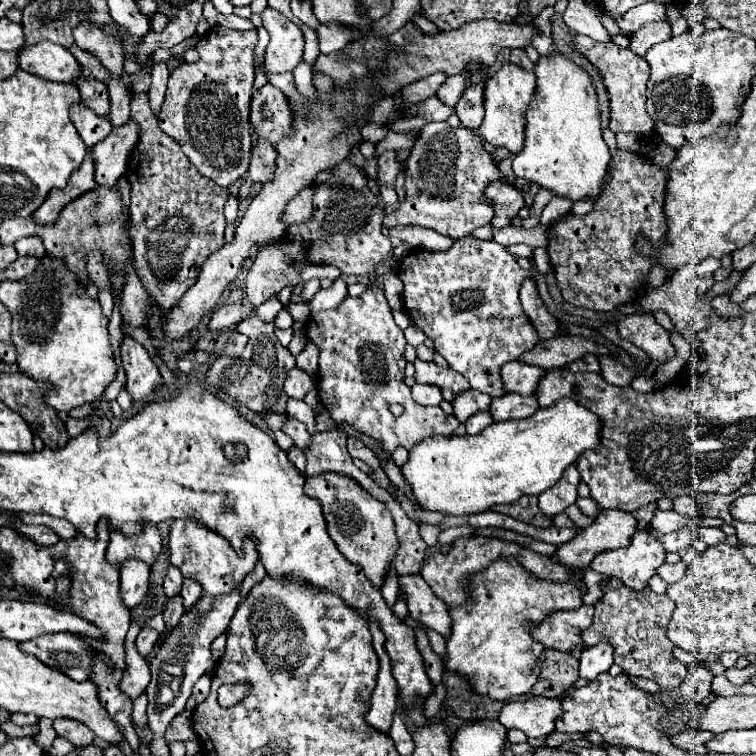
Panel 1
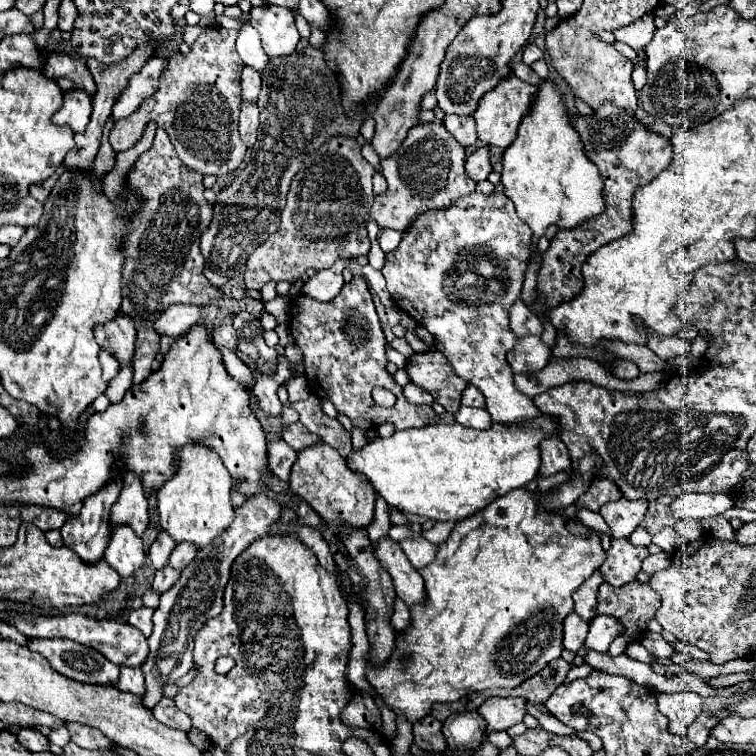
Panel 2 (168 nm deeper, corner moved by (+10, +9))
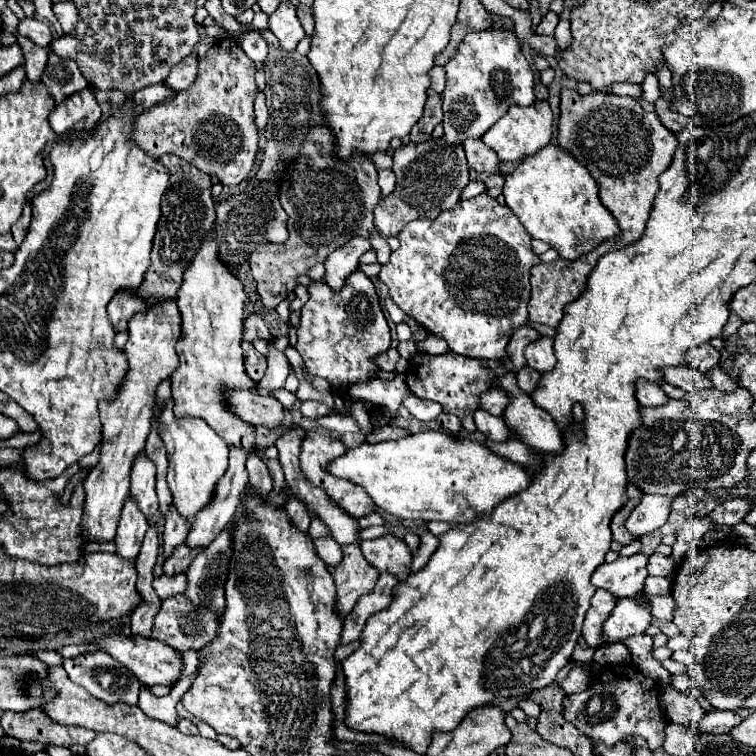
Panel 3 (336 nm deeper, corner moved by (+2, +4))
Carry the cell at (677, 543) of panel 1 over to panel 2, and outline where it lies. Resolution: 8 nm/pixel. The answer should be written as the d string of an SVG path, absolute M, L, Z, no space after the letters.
M683 493L681 497L675 499L675 503L669 509L671 509L671 519L679 521L679 519L717 517L731 507L733 507L733 499L731 495L725 495L725 493L719 493L719 495Z

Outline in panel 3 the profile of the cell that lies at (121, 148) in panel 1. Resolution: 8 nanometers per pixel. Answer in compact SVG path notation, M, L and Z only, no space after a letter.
M191 54L187 58L183 58L177 66L173 66L173 70L169 72L169 76L165 78L165 86L179 92L179 90L185 90L191 86L191 82L195 80L195 72L197 72L197 56Z

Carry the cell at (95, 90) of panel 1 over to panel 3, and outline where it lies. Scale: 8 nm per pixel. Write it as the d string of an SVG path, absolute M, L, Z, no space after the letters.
M53 52L49 54L49 62L41 76L41 82L47 86L55 102L63 102L69 94L89 88L89 82L81 74L77 62L65 60Z

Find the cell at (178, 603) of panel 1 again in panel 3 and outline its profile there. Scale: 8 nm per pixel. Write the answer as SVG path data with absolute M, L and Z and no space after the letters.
M181 544L179 548L175 548L175 552L173 552L173 554L165 560L165 564L163 564L165 576L173 578L173 576L177 576L177 574L187 572L189 564L193 562L193 558L195 558L199 552L201 552L201 550L193 550L193 548L189 548L189 546L185 546L185 544Z

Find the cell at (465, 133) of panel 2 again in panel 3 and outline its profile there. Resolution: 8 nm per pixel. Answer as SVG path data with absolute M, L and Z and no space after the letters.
M467 138L463 142L463 148L467 152L467 162L473 170L477 172L495 172L499 158L493 150L489 150L489 146L485 146L485 142L481 138Z

